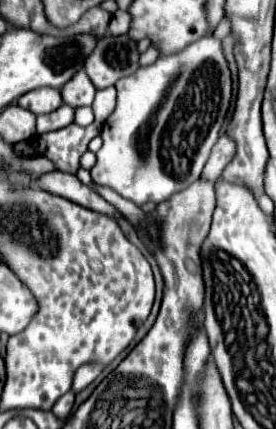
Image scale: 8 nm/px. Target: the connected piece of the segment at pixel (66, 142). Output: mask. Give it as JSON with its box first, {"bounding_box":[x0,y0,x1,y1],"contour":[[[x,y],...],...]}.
{"bounding_box":[36,124,100,174],"contour":[[[70,124],[56,132],[46,132],[36,140],[36,152],[54,162],[58,172],[76,174],[80,170],[80,156],[88,150],[88,142],[100,134],[96,124]]]}

